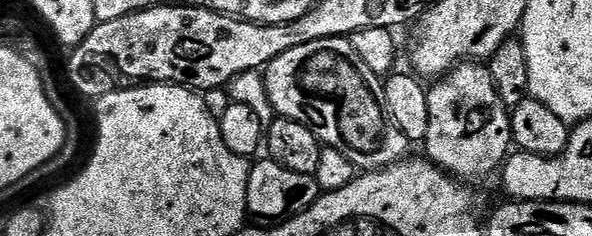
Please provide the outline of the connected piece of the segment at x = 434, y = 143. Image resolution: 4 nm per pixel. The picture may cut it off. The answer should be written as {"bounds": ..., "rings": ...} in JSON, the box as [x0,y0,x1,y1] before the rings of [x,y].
{"bounds":[422,63,514,183],"rings":[[[461,63],[433,85],[428,89],[430,128],[422,143],[427,160],[464,183],[488,177],[495,169],[497,172],[514,142],[509,110],[494,87],[490,71],[480,63]]]}

